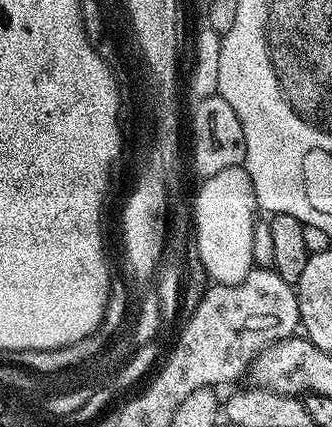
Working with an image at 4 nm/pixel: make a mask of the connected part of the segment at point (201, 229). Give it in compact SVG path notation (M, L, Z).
M242 166L228 167L224 171L216 171L216 175L205 178L198 189L198 198L194 201L194 225L198 228L198 257L206 268L206 273L211 282L219 285L235 285L244 280L255 268L252 255L252 235L256 220L256 202L254 187L248 171Z

